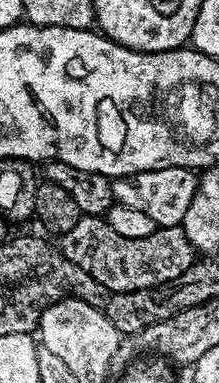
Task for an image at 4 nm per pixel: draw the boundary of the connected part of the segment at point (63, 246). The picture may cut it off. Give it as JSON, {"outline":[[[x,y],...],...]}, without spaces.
{"outline":[[[80,215],[77,226],[73,226],[73,230],[62,233],[57,246],[62,255],[69,258],[69,262],[81,266],[81,270],[85,270],[85,274],[97,278],[97,282],[101,282],[101,286],[105,286],[110,292],[132,292],[152,288],[158,284],[168,284],[173,278],[185,274],[185,270],[189,270],[189,266],[194,264],[197,259],[195,247],[189,242],[182,226],[158,227],[155,232],[145,238],[123,238],[107,224],[106,219],[102,216]]]}

